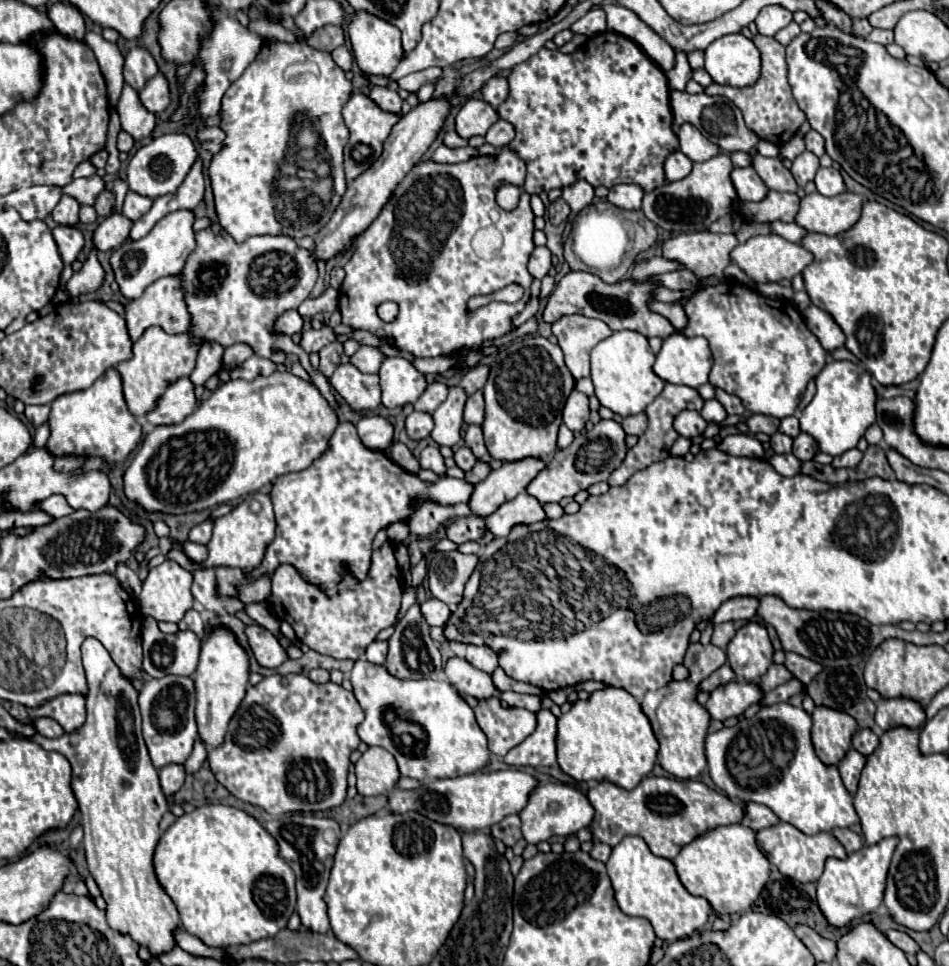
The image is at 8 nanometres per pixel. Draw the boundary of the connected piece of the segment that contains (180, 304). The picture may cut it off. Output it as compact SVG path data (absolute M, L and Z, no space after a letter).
M170 275L154 281L142 297L132 299L126 303L126 325L132 341L138 341L138 337L152 325L162 327L170 335L178 333L190 333L192 331L192 315L188 311L188 303L184 297L184 287L182 287L182 275Z

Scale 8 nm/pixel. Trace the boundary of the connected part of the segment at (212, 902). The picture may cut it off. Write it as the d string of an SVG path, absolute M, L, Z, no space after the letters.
M202 805L176 819L160 837L154 851L154 869L180 913L182 927L210 947L236 947L274 937L296 909L294 871L278 855L278 843L254 817L228 805Z

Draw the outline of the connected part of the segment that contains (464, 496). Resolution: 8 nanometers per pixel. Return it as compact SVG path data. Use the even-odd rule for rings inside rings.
M340 423L330 439L330 449L318 461L314 461L310 469L282 475L272 483L270 499L274 503L274 513L276 513L276 539L270 543L264 561L250 573L244 573L232 567L218 567L216 569L218 595L238 597L240 585L252 583L264 575L272 577L280 565L292 565L306 583L316 585L322 593L326 593L328 597L334 597L346 573L358 581L366 579L372 563L372 541L380 529L388 529L388 525L398 521L408 523L412 513L422 503L438 503L444 507L466 503L470 499L472 489L474 485L466 483L464 479L452 479L452 477L438 479L436 483L422 481L418 475L402 469L384 451L372 451L366 445L362 445L356 433L356 427L352 423Z

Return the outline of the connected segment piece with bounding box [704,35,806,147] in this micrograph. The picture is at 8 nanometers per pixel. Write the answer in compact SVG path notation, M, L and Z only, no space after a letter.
M756 35L754 43L756 43L756 47L760 49L760 55L762 55L762 75L756 81L756 85L736 89L736 87L730 87L730 85L712 83L704 91L708 95L728 97L742 111L746 125L760 139L770 141L770 143L780 147L798 131L798 127L804 123L806 115L802 113L802 109L798 107L798 103L792 97L792 89L790 89L790 83L788 83L788 65L786 65L786 49L784 49L784 45L780 45L774 37L764 37L764 35Z

